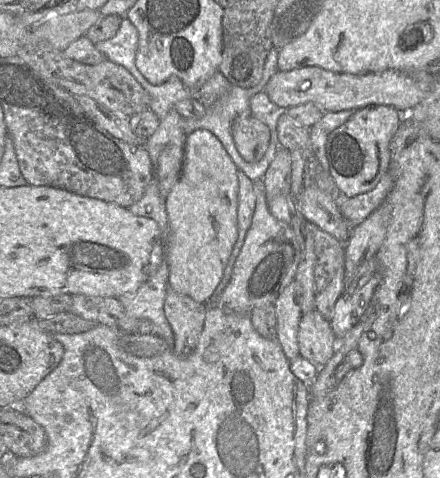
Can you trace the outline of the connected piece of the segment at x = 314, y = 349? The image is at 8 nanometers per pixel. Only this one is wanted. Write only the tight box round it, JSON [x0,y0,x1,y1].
[298,309,337,367]

